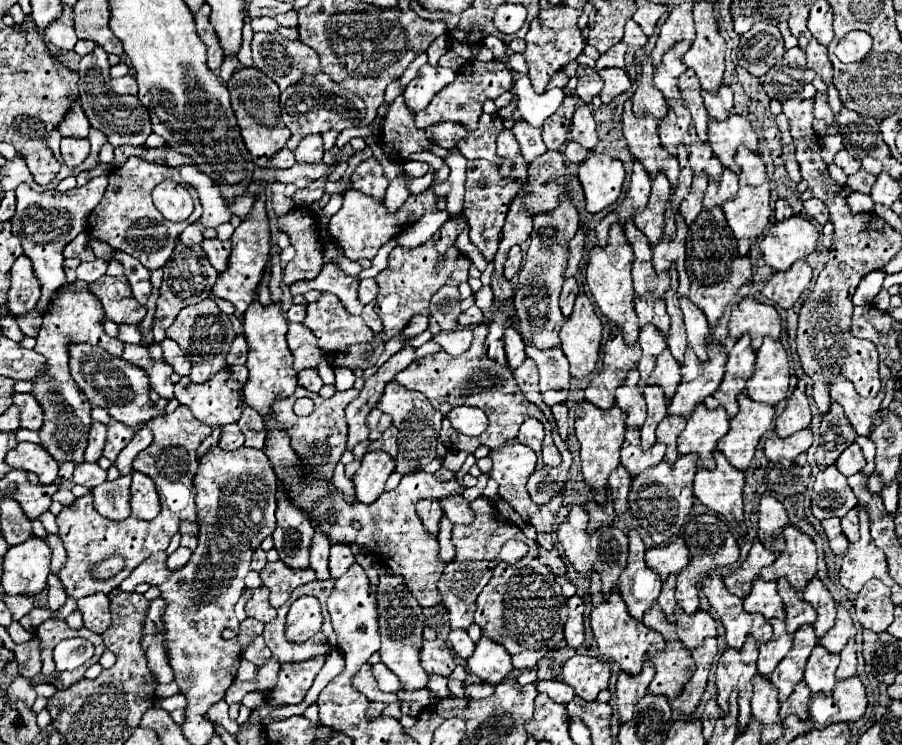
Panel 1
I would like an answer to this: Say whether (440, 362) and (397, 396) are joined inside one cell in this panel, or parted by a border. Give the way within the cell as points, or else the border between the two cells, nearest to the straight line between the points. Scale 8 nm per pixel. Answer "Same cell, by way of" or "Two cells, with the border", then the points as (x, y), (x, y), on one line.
Two cells, with the border (395, 380), (400, 386), (408, 390), (421, 392), (428, 398), (436, 410), (442, 412), (443, 422), (441, 423), (439, 441)

